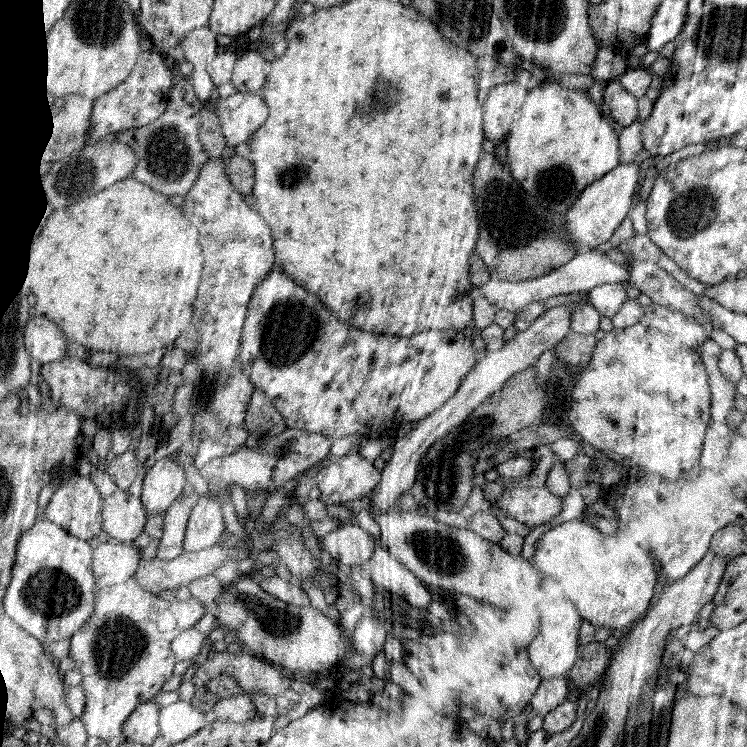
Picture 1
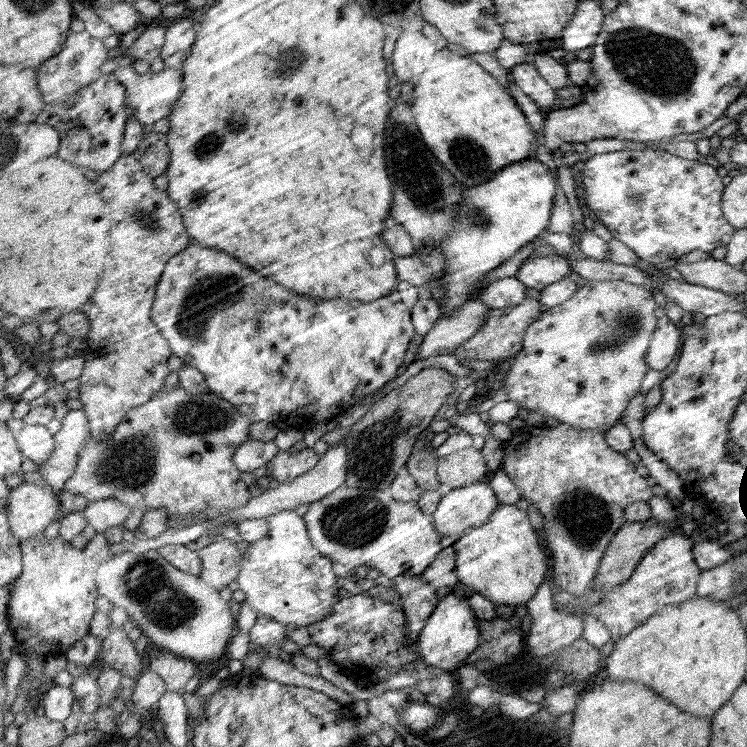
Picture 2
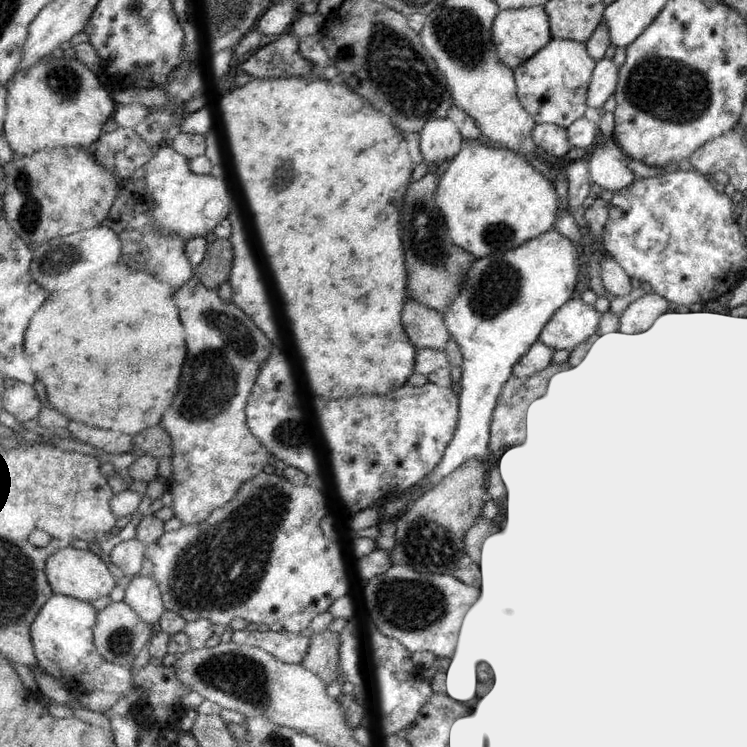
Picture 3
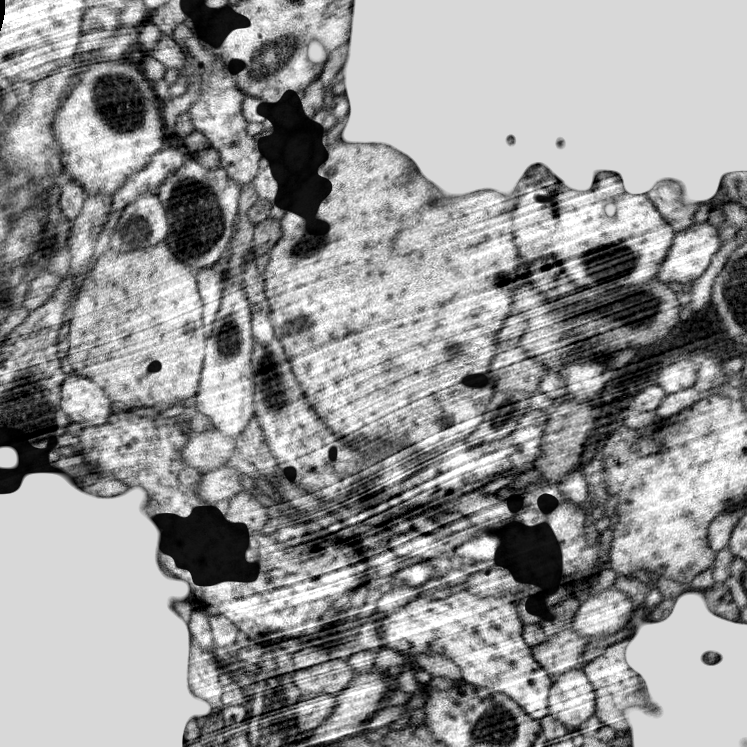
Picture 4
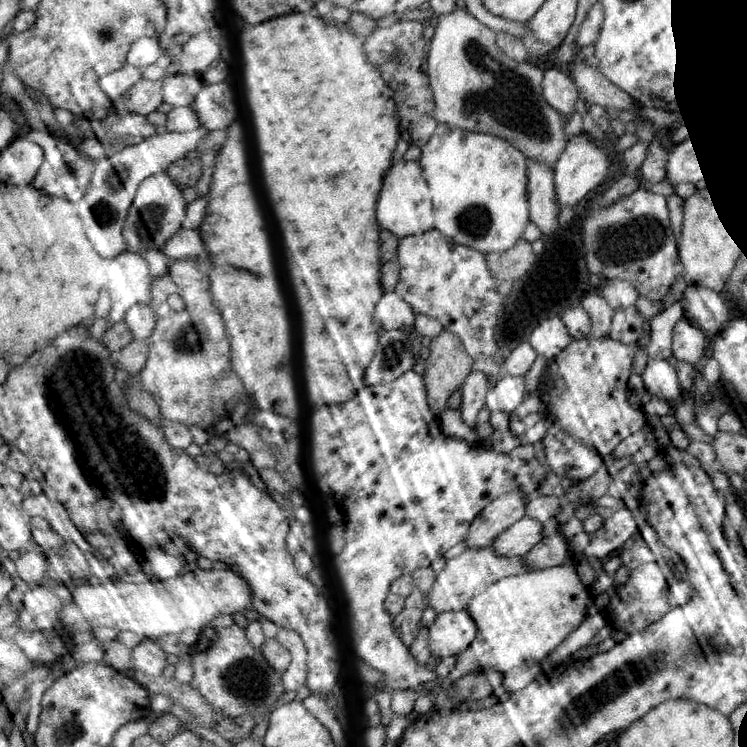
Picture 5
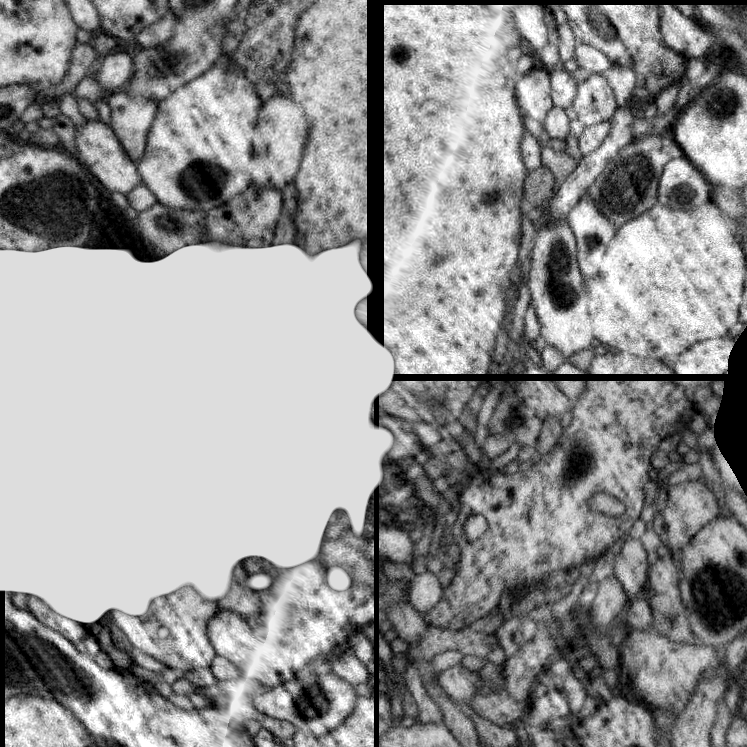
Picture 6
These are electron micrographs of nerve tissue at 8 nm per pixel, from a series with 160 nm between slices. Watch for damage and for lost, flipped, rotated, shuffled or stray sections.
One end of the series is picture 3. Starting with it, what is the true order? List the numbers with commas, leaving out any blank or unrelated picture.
3, 2, 1, 4, 6, 5

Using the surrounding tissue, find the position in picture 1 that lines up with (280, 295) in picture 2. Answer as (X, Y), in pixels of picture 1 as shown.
(357, 334)

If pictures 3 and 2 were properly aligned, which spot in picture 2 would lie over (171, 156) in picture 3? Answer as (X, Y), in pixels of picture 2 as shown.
(119, 61)

